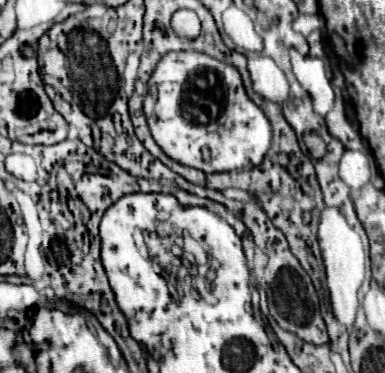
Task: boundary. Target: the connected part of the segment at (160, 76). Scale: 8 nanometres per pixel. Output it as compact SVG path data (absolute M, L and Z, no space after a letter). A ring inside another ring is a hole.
M168 52L158 62L148 82L144 114L166 156L206 174L260 166L272 140L270 122L248 98L240 72L204 52Z

